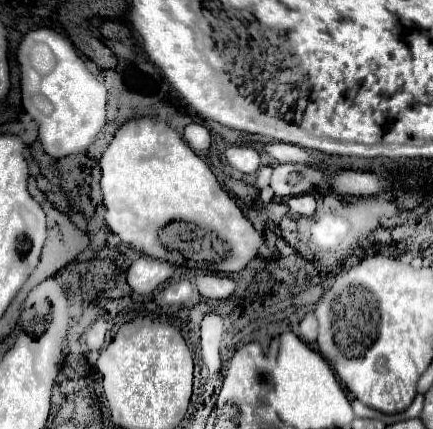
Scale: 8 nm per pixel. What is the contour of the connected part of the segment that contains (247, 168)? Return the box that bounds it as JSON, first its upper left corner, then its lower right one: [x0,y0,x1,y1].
[225,146,259,174]

